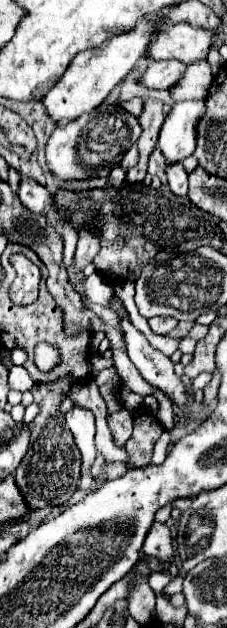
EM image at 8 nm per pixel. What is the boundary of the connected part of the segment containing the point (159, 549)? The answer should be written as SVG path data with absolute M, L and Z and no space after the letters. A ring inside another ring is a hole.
M159 522L151 524L147 538L143 542L143 554L155 556L163 562L169 560L171 562L171 576L177 574L175 564L173 564L173 540L171 540L171 532L165 524L159 524Z

